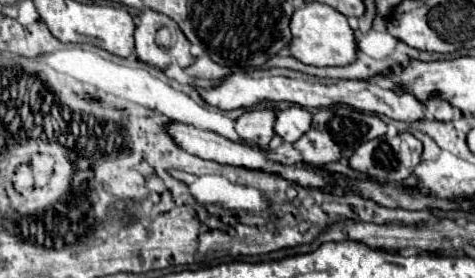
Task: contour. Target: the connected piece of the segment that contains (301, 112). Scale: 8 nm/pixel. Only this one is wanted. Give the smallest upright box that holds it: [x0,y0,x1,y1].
[275,107,311,141]

